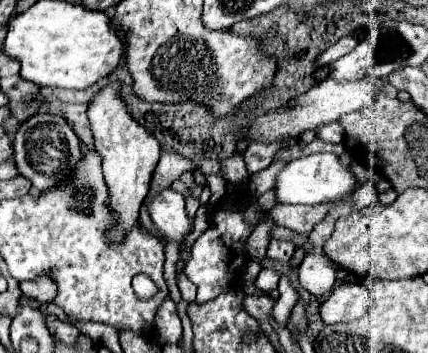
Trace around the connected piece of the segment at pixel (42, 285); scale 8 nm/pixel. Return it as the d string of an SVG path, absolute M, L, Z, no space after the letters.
M46 273L38 275L36 279L22 281L20 287L22 287L22 293L24 293L26 297L38 299L40 303L54 301L54 297L56 297L56 293L58 293L56 283L54 283L54 281L50 279L50 275L46 275Z

